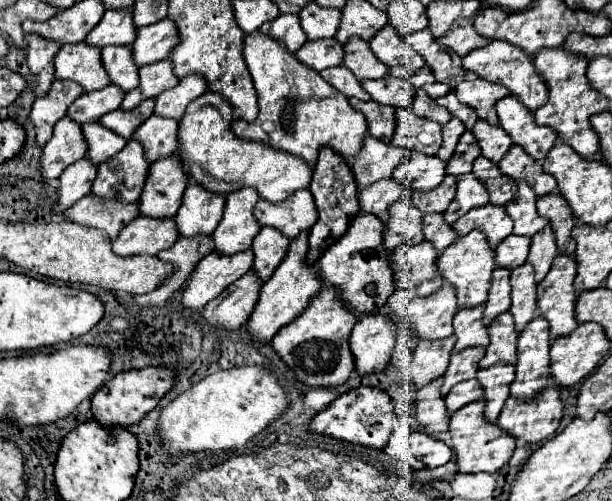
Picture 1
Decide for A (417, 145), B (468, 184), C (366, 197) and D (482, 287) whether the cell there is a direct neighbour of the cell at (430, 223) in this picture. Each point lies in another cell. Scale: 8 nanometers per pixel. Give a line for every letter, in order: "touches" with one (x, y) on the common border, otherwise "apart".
A: apart
B: touches (445, 220)
C: apart
D: touches (449, 246)

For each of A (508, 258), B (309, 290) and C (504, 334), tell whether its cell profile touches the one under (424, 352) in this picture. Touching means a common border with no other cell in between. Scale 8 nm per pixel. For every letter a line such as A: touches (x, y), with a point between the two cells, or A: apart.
A: apart
B: apart
C: apart

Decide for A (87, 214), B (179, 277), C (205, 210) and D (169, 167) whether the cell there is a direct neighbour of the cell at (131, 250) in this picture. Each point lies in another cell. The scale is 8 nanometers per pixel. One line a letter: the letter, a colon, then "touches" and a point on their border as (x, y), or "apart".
A: touches (124, 226)
B: touches (169, 246)
C: touches (176, 227)
D: touches (155, 218)

